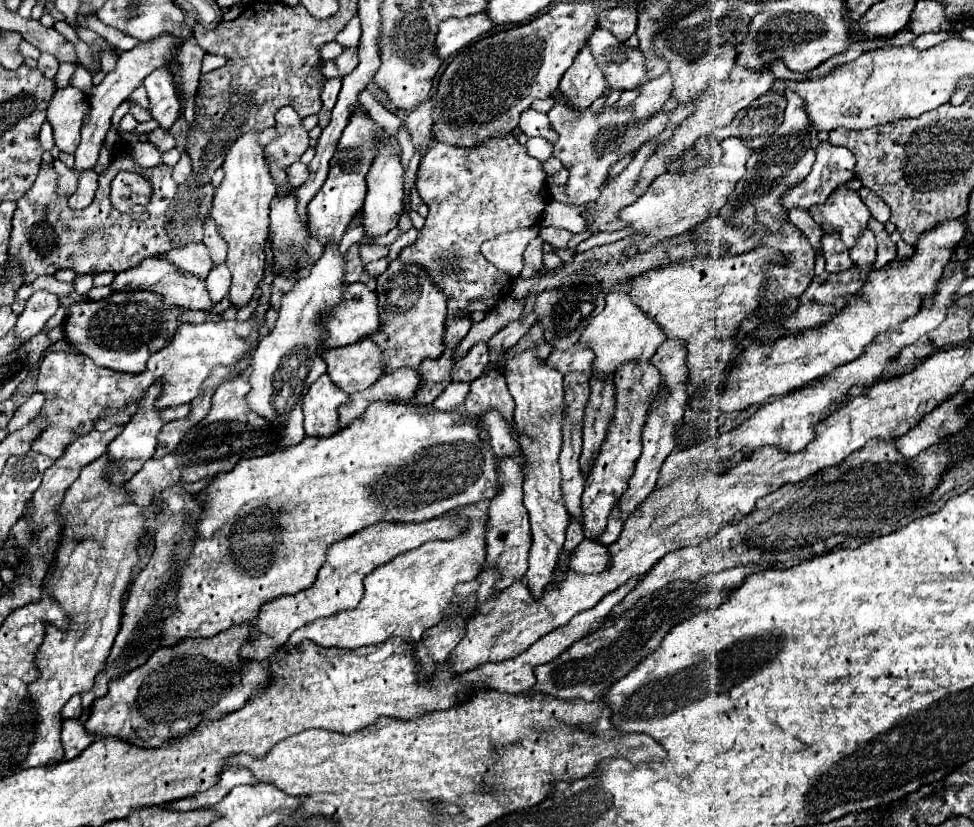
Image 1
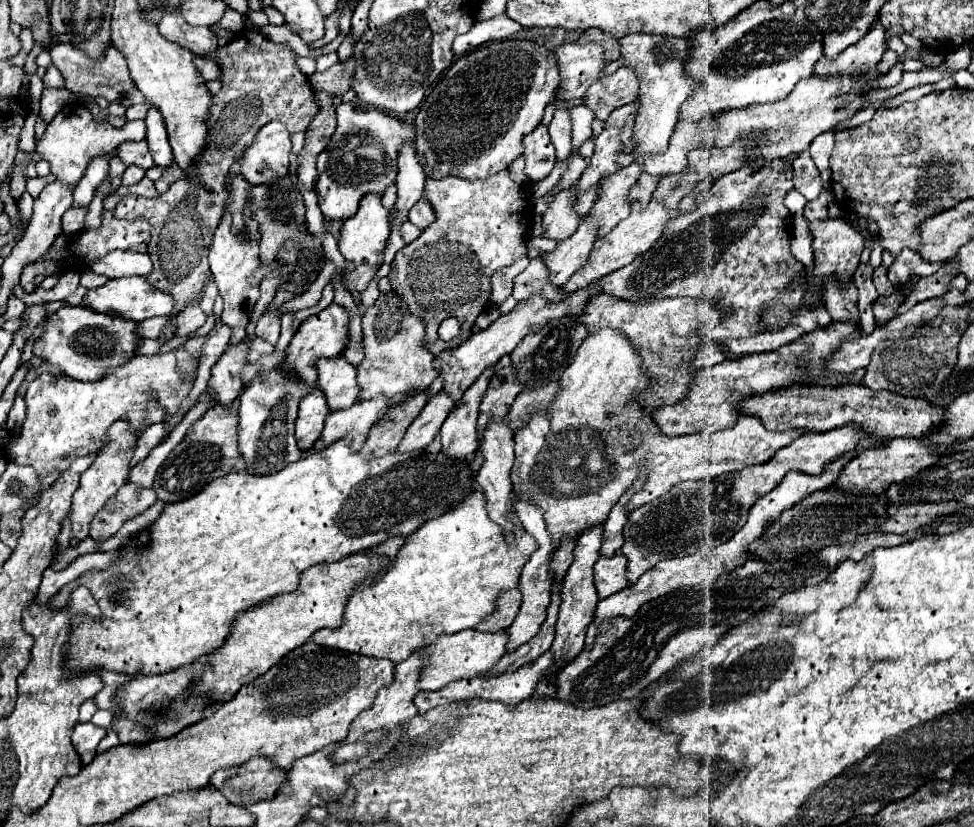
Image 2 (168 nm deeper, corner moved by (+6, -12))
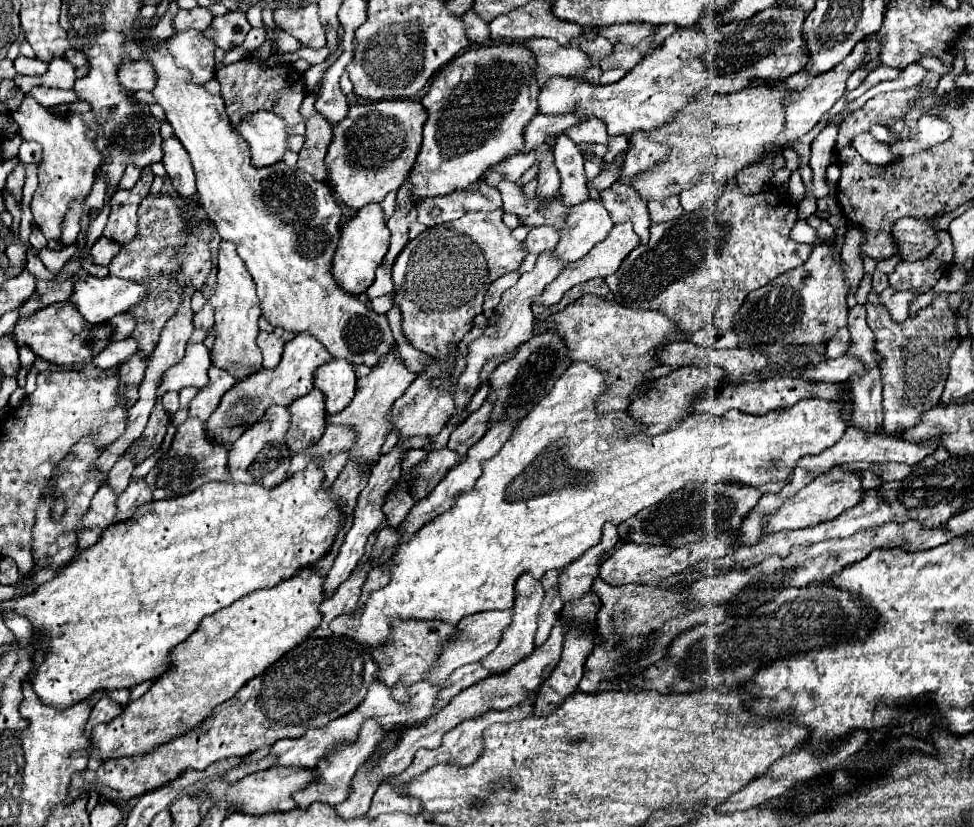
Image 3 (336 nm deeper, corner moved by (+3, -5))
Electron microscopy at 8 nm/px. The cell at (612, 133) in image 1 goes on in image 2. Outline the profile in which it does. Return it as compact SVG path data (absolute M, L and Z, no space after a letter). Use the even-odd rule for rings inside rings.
M565 188L555 196L555 200L549 204L547 212L543 214L543 228L545 236L553 240L565 240L573 230L577 230L581 218L575 212L575 188Z

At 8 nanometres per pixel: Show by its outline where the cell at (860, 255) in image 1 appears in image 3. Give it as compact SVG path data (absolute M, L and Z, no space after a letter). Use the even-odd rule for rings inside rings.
M876 293L868 295L864 307L868 311L868 325L876 335L876 351L884 357L880 363L884 385L882 433L886 437L894 437L910 427L916 427L924 411L940 403L938 399L948 377L948 363L954 349L958 347L956 313L948 307L946 295L934 299L932 305L918 311L914 319L904 323L894 323L888 317L888 311L880 305L880 297Z

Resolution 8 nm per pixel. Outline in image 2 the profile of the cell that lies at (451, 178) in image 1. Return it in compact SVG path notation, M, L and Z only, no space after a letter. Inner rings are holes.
M509 168L485 180L465 180L457 176L441 180L427 178L423 196L433 206L437 218L415 242L397 252L389 280L409 310L425 322L425 348L433 356L439 356L439 352L463 344L471 336L475 318L491 306L491 274L527 254L525 232L533 208L525 186L511 180ZM451 316L461 322L461 334L451 342L443 342L437 336L437 328Z

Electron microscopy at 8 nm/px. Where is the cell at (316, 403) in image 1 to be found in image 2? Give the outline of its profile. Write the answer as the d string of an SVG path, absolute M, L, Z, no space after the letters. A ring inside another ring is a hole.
M313 388L309 396L305 396L299 404L299 416L295 422L295 438L301 450L313 448L315 440L323 432L323 422L329 414L329 404L325 404L325 396L319 388Z

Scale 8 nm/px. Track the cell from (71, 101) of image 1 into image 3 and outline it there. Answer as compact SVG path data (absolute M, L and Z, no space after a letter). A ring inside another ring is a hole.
M25 95L22 107L14 113L14 121L18 123L20 135L24 139L36 139L44 147L40 185L30 201L30 209L44 237L58 241L62 235L62 221L70 209L70 203L88 197L94 183L94 171L98 169L102 155L96 151L94 143L86 139L88 127L78 113L52 115L30 95Z

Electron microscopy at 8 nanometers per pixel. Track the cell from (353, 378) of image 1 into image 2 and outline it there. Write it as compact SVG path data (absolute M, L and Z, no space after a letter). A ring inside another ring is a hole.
M345 356L321 358L317 362L317 372L319 388L323 390L331 410L343 410L357 402L359 398L357 370L353 364L345 360Z

